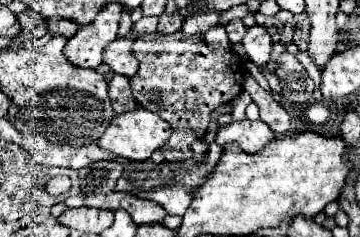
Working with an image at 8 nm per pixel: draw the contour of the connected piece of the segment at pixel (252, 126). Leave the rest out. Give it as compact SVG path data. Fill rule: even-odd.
M241 120L231 122L227 126L221 126L217 130L217 144L225 146L229 142L239 142L245 152L259 152L267 142L275 138L275 132L263 122L263 120Z

